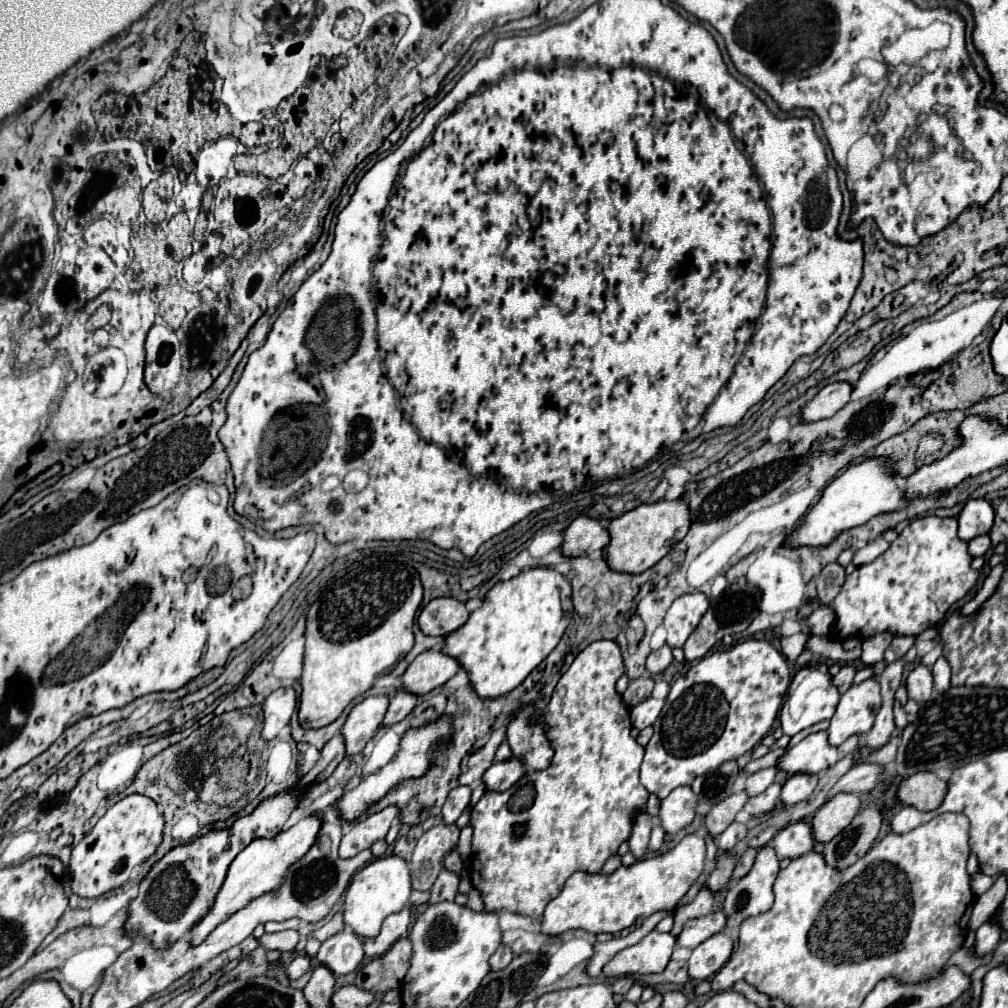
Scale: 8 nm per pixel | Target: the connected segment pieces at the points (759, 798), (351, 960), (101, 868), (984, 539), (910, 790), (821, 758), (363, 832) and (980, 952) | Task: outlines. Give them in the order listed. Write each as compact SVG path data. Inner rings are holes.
M777 782L771 784L765 792L749 798L747 804L745 804L745 810L747 810L751 816L759 816L759 814L771 812L771 810L777 806L779 792L781 792L781 784L777 784Z
M345 928L327 938L315 958L333 974L349 974L359 966L363 956L363 940L351 928Z
M143 794L125 796L115 806L111 806L107 814L73 848L67 868L71 890L79 896L93 898L123 886L127 880L131 880L133 870L157 850L161 844L161 830L163 814L151 798Z
M977 536L973 540L969 540L969 554L971 556L983 556L991 546L989 536Z
M917 772L903 778L897 788L897 800L917 810L935 810L945 796L947 782L937 778L933 772Z
M815 732L803 738L799 744L795 744L776 765L779 771L787 774L797 774L797 772L819 774L829 766L833 766L835 762L839 762L841 758L853 754L857 748L859 748L857 734L847 738L841 746L831 746L827 742L827 732Z
M387 806L377 814L367 816L365 820L357 822L351 832L347 832L341 840L339 846L339 856L343 858L351 858L357 852L369 848L375 840L385 838L385 834L389 832L389 826L393 822L393 818L399 816L399 808L397 806Z
M985 922L983 926L979 926L977 930L977 956L985 956L987 952L991 952L999 942L999 926L993 922Z

